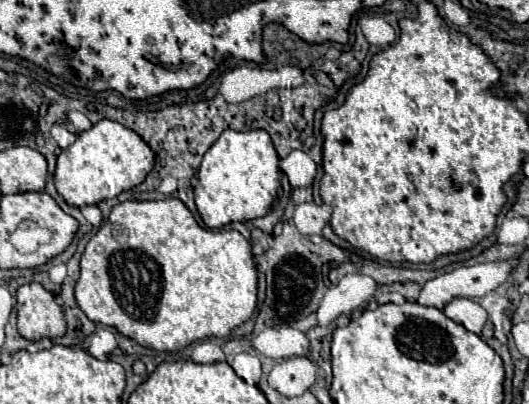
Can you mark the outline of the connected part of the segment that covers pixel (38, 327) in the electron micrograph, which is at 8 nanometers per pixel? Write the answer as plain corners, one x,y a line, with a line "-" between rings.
37,282
17,288
17,330
27,340
61,338
67,330
55,296

